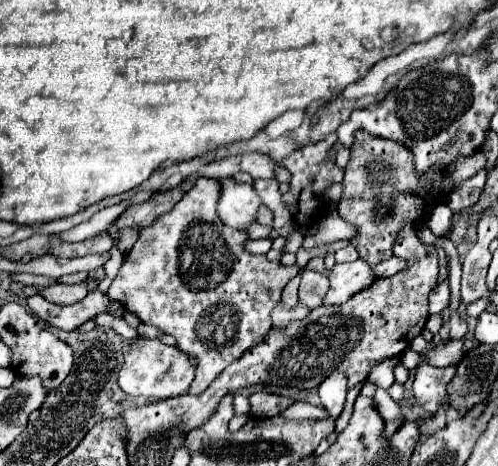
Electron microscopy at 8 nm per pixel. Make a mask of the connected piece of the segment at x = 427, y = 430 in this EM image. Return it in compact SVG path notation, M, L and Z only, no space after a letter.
M441 404L437 414L421 427L421 433L431 435L446 425L446 404Z

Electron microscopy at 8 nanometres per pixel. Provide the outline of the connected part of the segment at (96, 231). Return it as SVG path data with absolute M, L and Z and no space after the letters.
M124 203L120 205L114 205L114 207L106 207L102 211L98 211L98 215L94 215L90 221L86 223L80 223L76 225L74 229L70 231L62 231L62 233L56 233L54 237L64 241L64 243L76 243L76 241L84 241L88 237L94 237L94 235L100 235L106 231L106 227L110 227L110 223L114 223L118 219L118 215L124 211Z

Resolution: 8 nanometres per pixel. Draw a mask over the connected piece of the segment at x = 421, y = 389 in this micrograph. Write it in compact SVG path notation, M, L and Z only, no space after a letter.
M420 363L416 367L416 381L414 381L414 393L418 403L428 415L434 415L440 401L446 399L446 385L454 377L456 365L446 369L436 369L428 363Z

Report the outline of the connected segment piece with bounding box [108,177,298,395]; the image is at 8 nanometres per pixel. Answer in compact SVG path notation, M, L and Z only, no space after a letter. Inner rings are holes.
M200 177L196 185L174 205L170 213L160 215L150 227L140 231L140 237L136 245L126 253L124 263L114 277L108 297L114 301L120 301L126 311L138 315L142 323L156 325L164 333L172 335L176 339L176 345L184 353L192 353L198 357L196 367L196 379L190 385L190 393L200 395L232 361L240 359L250 347L262 343L262 339L272 329L270 313L274 305L278 305L280 293L284 285L298 273L298 267L286 267L282 263L272 263L264 255L254 255L244 249L248 235L244 231L234 231L218 219L218 199L222 193L222 185L216 179ZM202 255L210 257L210 265L202 265ZM212 265L220 265L226 273L224 281L210 283Z

